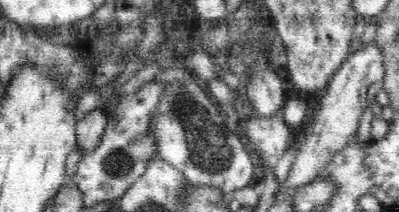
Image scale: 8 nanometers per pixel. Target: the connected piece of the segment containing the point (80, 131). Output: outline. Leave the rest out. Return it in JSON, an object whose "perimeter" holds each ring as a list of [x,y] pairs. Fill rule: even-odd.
{"perimeter":[[[96,108],[77,121],[77,148],[81,150],[83,157],[86,157],[88,152],[92,152],[100,144],[104,128],[106,128],[106,120],[107,115]]]}

